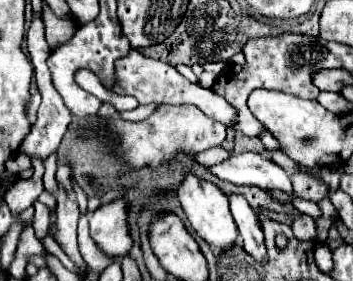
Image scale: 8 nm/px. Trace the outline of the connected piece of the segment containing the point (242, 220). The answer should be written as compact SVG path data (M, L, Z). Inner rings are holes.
M230 195L230 211L234 215L234 221L238 225L240 237L242 237L242 247L248 255L252 255L254 261L266 263L266 245L264 245L264 233L260 229L258 217L252 211L252 207L246 203L242 195Z

